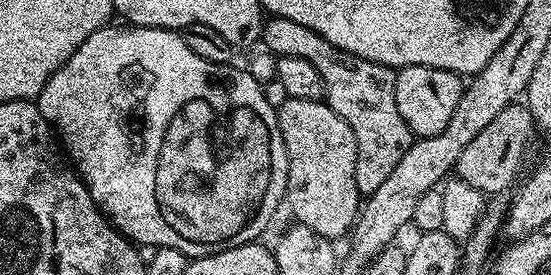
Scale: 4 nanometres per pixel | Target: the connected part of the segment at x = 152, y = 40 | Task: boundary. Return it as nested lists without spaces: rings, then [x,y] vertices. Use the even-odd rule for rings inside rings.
[[[105,27],[94,31],[54,75],[42,87],[34,103],[42,111],[48,124],[52,126],[63,152],[70,158],[71,164],[80,175],[85,187],[90,191],[94,203],[101,213],[137,246],[174,247],[190,259],[209,257],[211,253],[221,253],[230,247],[246,245],[257,240],[256,237],[272,221],[276,208],[282,205],[288,191],[288,156],[282,143],[282,131],[278,127],[276,109],[266,103],[264,86],[255,81],[247,68],[232,69],[231,64],[219,65],[194,55],[190,47],[181,39],[179,32],[171,29],[142,29],[123,27],[112,29]]]

